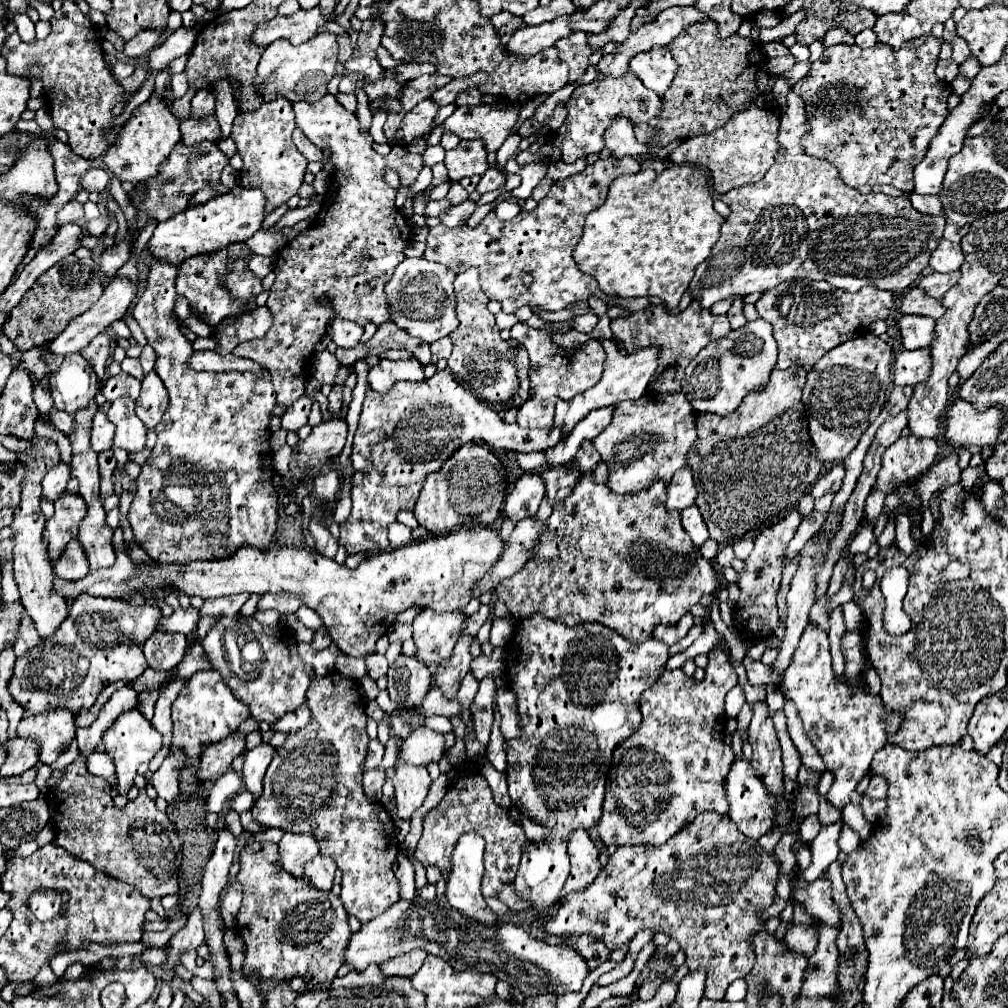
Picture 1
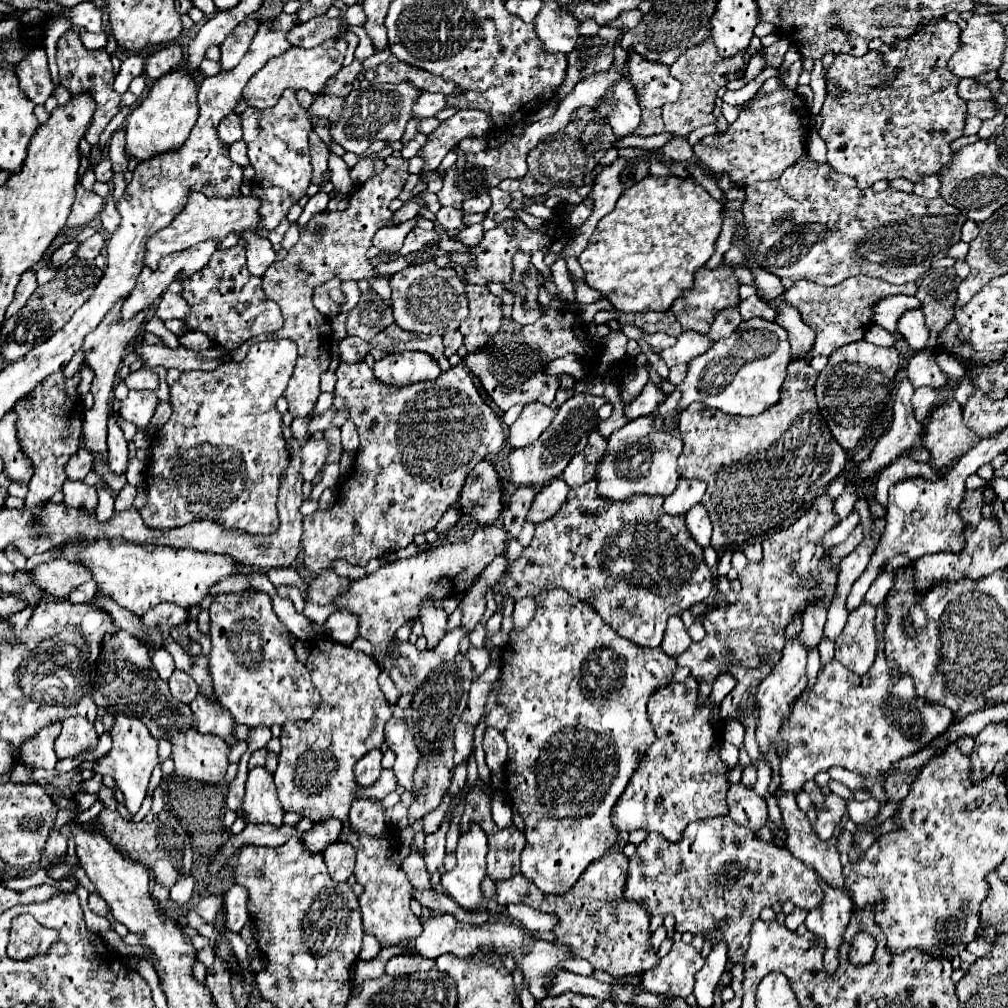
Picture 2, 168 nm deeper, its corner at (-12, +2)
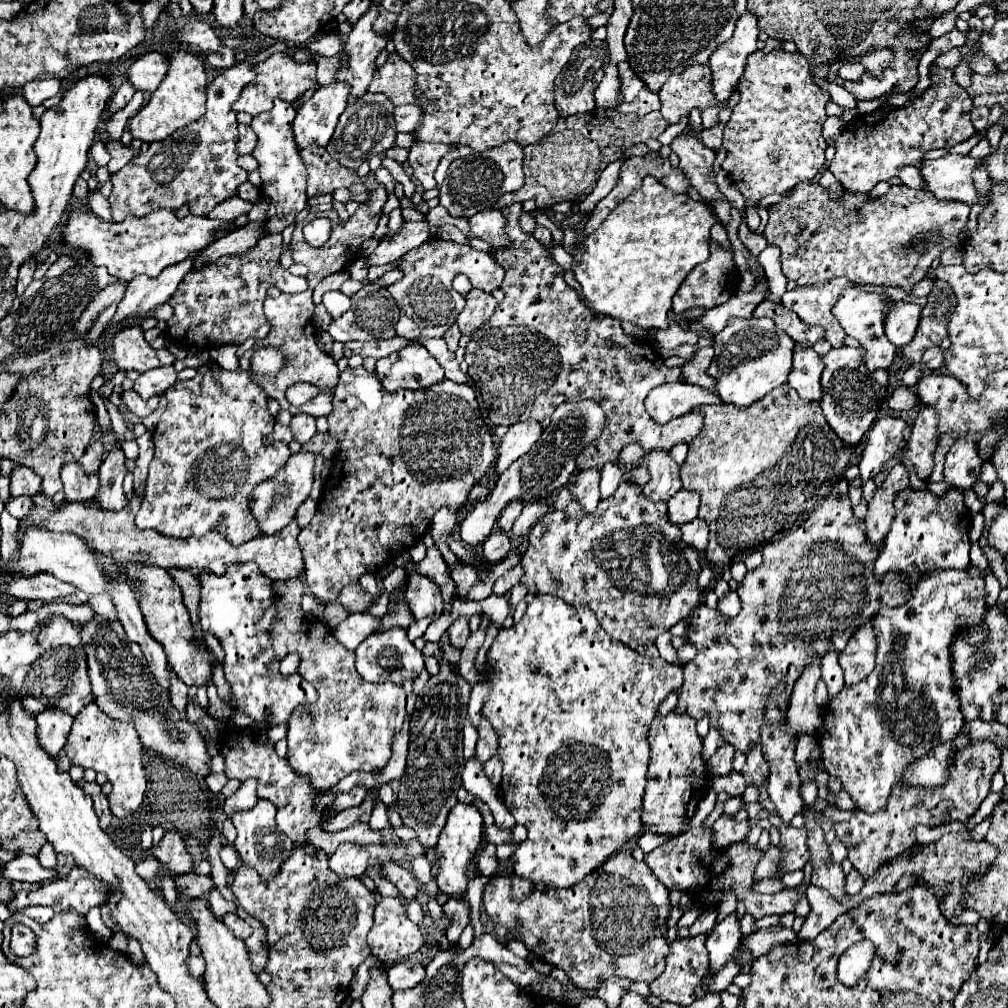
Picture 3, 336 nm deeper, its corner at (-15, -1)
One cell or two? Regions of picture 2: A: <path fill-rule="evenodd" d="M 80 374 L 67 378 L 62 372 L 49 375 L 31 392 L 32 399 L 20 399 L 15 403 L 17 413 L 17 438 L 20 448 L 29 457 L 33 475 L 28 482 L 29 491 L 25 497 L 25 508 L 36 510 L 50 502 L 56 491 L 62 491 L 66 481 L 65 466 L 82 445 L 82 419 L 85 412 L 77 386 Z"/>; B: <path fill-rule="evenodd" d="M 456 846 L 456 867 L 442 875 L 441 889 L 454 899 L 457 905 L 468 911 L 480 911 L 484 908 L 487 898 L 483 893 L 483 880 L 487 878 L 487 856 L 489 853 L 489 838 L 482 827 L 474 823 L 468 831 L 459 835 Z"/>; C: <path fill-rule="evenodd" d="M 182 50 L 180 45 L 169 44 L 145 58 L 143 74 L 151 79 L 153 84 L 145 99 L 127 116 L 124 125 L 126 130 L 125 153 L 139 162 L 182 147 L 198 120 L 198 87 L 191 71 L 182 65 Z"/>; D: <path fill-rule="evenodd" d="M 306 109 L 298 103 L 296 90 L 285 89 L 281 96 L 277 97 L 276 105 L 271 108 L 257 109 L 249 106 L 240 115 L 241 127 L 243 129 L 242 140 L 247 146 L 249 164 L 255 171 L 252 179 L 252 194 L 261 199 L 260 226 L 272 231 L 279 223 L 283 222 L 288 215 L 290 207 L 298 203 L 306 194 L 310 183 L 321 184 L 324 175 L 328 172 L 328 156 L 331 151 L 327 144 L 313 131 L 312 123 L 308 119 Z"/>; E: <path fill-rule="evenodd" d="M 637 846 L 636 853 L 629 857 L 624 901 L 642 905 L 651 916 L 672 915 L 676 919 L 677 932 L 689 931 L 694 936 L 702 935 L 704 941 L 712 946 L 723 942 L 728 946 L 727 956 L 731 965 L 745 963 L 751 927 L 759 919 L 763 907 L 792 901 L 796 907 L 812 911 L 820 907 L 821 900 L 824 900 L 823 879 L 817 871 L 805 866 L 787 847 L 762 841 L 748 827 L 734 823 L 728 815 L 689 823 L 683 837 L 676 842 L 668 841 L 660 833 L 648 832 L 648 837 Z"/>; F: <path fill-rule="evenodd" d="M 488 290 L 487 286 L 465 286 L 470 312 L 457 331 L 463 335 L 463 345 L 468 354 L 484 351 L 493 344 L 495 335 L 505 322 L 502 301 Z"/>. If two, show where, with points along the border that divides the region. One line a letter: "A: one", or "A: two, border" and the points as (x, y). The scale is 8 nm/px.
A: one
B: one
C: two, border (181, 65), (163, 74), (153, 82)
D: two, border (312, 130), (308, 134), (308, 149), (312, 167), (311, 181)
E: one
F: one

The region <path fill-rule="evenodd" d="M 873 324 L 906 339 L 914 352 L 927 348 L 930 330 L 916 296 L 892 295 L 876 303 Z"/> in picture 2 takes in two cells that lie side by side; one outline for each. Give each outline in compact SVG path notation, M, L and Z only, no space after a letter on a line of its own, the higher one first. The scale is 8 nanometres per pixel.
M892 295L876 303L872 322L889 333L896 334L900 317L905 311L914 309L921 309L921 301L916 296Z
M922 310L905 311L897 323L896 335L904 337L914 352L919 352L927 348L930 330L926 326Z

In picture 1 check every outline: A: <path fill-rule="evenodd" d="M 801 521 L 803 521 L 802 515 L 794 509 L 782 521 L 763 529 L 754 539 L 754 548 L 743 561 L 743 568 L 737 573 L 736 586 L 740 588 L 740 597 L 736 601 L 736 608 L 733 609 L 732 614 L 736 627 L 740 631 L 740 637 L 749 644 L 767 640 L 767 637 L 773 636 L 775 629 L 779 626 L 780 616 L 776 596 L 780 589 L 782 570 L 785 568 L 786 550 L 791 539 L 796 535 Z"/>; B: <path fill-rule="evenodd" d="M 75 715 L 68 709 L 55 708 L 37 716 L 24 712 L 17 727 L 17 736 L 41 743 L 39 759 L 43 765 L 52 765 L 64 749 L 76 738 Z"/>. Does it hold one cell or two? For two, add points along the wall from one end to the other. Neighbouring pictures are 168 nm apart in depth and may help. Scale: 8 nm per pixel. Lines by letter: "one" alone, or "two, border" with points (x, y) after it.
A: one
B: one

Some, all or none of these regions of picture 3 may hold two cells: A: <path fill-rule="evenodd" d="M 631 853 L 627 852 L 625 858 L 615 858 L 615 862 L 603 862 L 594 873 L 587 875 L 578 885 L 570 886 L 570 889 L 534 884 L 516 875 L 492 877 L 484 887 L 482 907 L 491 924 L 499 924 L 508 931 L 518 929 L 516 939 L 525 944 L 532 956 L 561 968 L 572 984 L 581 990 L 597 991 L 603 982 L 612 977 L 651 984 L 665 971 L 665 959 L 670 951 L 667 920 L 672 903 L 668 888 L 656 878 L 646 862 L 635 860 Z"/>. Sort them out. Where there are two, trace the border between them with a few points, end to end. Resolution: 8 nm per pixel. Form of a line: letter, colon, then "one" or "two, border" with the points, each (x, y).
A: one

